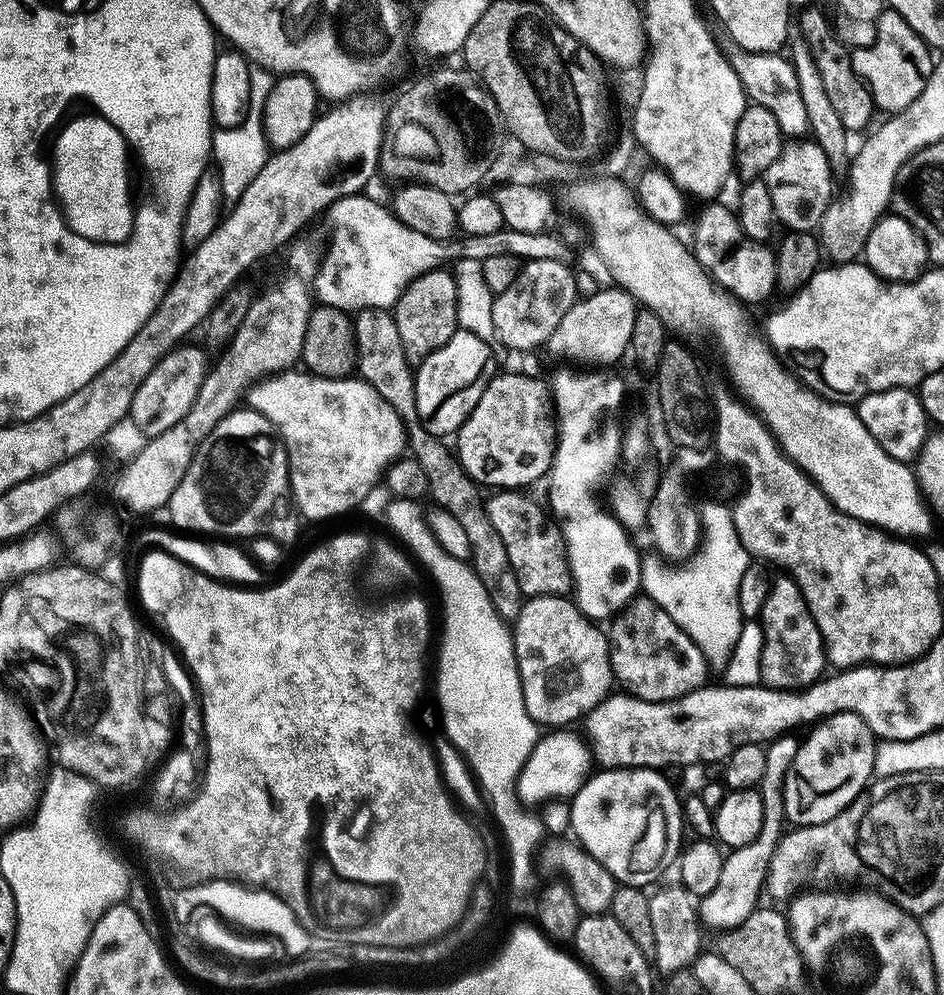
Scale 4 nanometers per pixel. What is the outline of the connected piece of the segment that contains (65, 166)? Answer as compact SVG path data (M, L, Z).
M89 113L72 119L56 140L53 195L65 223L77 236L100 244L122 244L131 239L134 227L128 196L128 142L103 115Z

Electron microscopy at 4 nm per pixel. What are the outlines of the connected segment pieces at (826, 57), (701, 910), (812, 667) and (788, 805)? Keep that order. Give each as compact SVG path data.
M813 6L801 14L800 36L812 56L830 102L834 102L834 110L838 110L838 118L842 118L842 126L849 134L862 131L871 122L874 113L872 91L854 70L851 51L836 35L827 15L819 7Z
M762 818L762 824L768 824L768 828L758 830L758 838L754 838L754 842L731 849L725 855L718 886L710 894L701 897L697 907L697 918L705 929L720 928L719 931L724 932L736 928L756 911L758 907L756 899L759 898L760 891L766 888L766 873L780 841L776 836L776 820Z
M787 574L780 575L771 581L768 597L764 599L758 617L758 623L764 630L759 683L765 688L792 690L801 682L823 673L820 671L826 668L826 645L820 637L816 617L808 608L796 581Z
M833 712L812 730L799 741L797 756L784 783L785 814L787 823L792 826L824 824L836 819L840 812L853 807L868 779L874 776L878 737L858 713Z

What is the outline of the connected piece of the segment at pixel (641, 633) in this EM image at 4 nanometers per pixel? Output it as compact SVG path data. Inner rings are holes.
M637 594L624 605L614 616L606 628L606 655L608 663L612 669L612 674L617 685L620 684L625 693L630 696L637 696L640 700L648 700L651 704L657 704L663 700L677 700L679 696L684 696L687 692L692 692L695 688L701 687L705 683L703 664L700 652L696 645L692 643L687 635L658 606L649 596Z

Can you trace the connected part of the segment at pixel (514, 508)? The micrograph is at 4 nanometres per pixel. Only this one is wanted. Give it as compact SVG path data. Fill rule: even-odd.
M496 490L486 500L488 517L506 546L512 573L525 597L568 596L573 591L572 567L561 525L547 515L532 512L532 504L516 490Z

